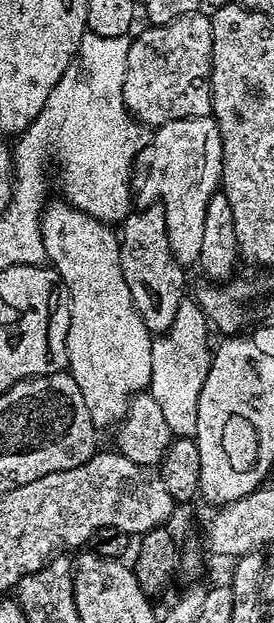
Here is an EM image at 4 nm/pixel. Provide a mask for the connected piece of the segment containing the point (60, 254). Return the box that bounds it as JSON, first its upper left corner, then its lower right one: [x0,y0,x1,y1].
[40,200,154,428]

